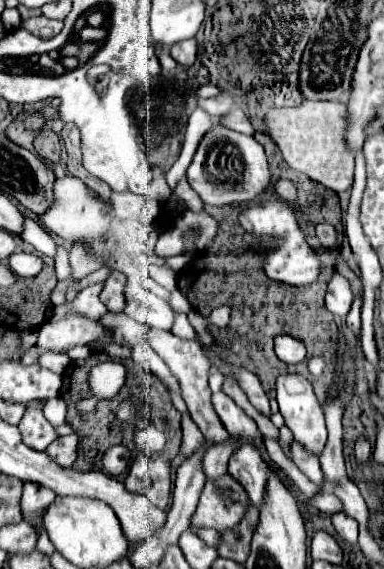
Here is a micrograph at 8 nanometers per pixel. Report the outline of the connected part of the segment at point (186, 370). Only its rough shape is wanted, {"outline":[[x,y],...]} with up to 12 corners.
{"outline":[[148,338],[174,372],[192,420],[212,442],[228,438],[210,402],[210,362],[198,342]]}

